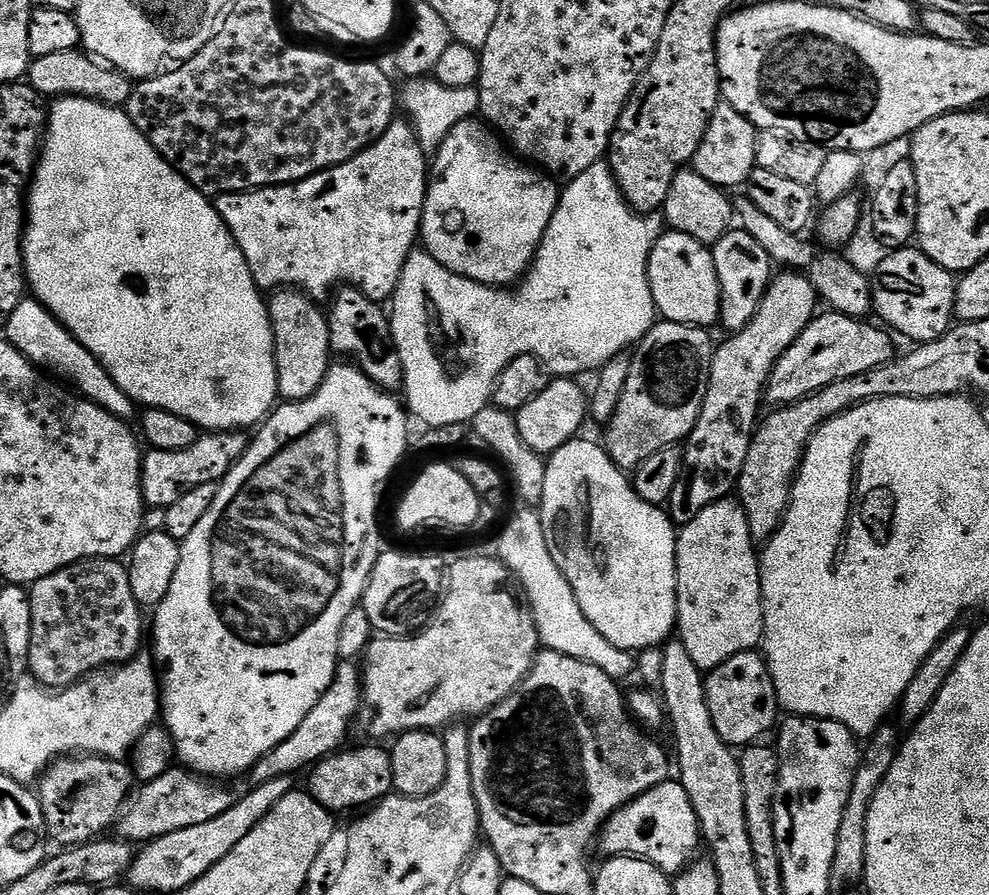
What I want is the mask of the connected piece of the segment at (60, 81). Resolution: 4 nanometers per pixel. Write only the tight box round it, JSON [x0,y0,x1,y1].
[27,50,134,105]

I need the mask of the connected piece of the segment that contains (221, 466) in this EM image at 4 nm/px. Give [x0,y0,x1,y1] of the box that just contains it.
[140,431,250,510]

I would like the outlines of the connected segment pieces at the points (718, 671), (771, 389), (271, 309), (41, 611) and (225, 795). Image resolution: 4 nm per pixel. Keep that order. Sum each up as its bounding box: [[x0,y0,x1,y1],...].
[[704,651,781,750],[764,311,894,406],[267,290,334,402],[27,558,146,690],[118,766,250,846]]

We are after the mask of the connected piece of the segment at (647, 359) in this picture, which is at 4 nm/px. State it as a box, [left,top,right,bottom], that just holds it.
[606,322,714,470]

